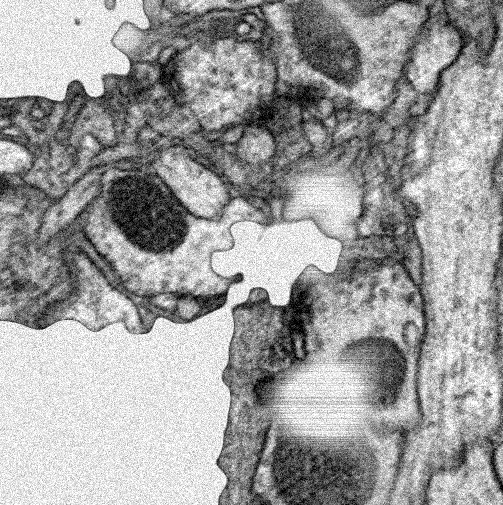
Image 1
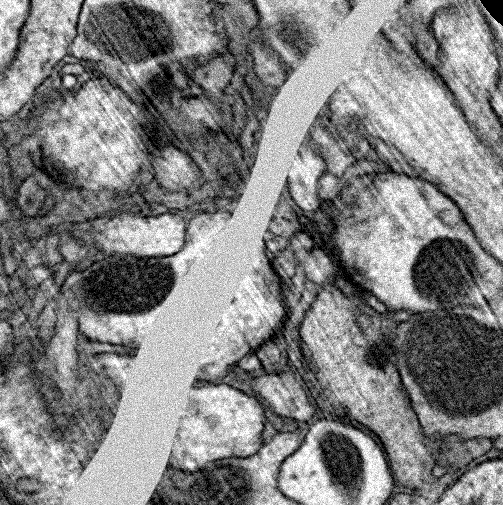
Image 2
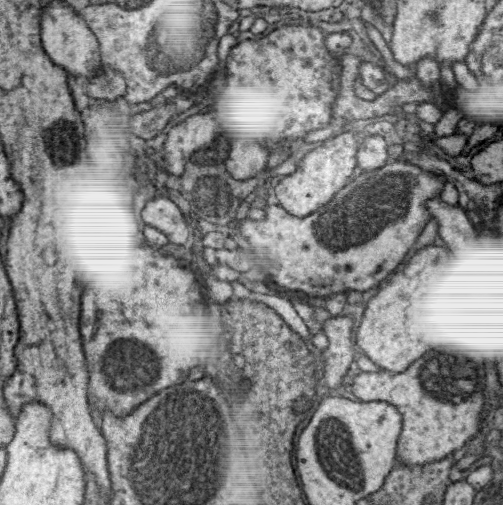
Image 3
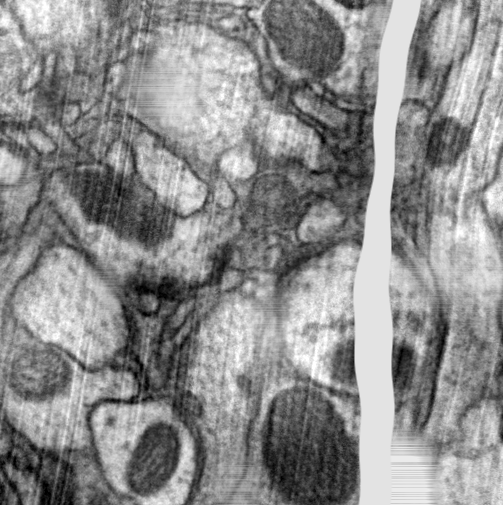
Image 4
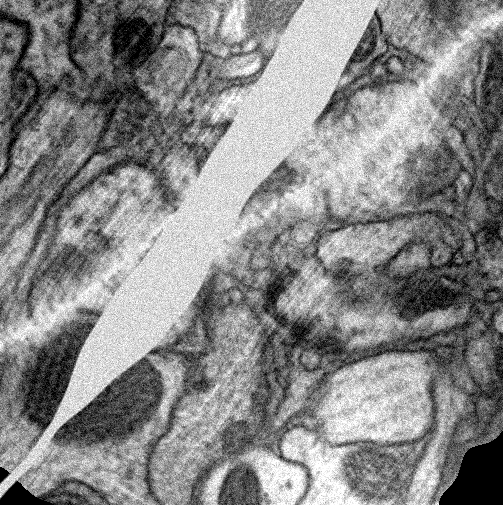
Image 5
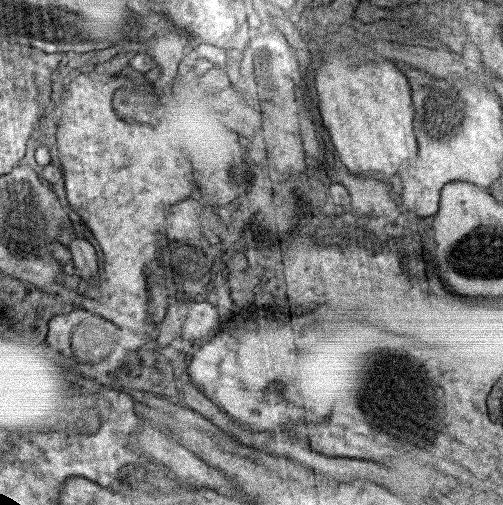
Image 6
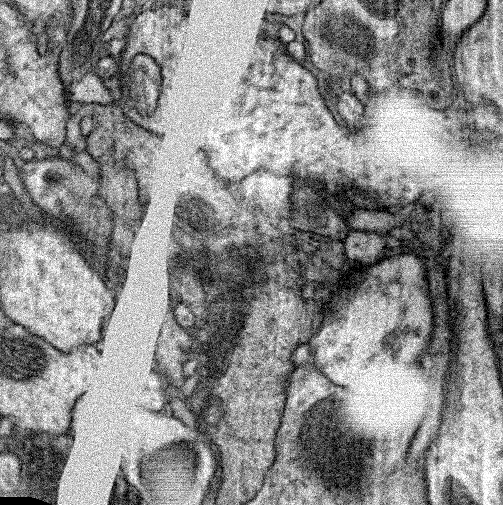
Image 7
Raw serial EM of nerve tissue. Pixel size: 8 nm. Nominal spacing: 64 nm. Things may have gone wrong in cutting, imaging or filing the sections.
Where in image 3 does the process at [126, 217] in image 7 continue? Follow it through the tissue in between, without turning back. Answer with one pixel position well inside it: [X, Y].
[372, 154]

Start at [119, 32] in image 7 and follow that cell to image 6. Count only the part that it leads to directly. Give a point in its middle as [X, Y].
[168, 49]

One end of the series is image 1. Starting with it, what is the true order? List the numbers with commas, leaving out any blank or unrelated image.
1, 2, 3, 4, 5, 6, 7

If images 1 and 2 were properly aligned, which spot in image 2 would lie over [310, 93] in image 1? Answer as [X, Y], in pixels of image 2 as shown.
[160, 81]

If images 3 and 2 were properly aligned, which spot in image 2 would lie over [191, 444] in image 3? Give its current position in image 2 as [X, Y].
[444, 362]

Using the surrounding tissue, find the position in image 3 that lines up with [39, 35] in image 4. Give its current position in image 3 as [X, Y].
[456, 35]

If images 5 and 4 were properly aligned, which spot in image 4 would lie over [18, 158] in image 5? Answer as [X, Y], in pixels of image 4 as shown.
[494, 301]

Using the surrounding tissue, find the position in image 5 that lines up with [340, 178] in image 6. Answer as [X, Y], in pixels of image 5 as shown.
[324, 365]

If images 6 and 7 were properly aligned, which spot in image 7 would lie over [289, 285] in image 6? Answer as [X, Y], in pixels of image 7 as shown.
[297, 311]

